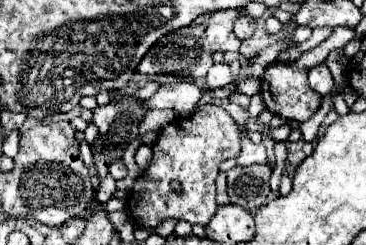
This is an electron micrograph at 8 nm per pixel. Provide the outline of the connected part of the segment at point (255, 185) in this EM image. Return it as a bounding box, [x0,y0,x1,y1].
[226,165,272,211]

